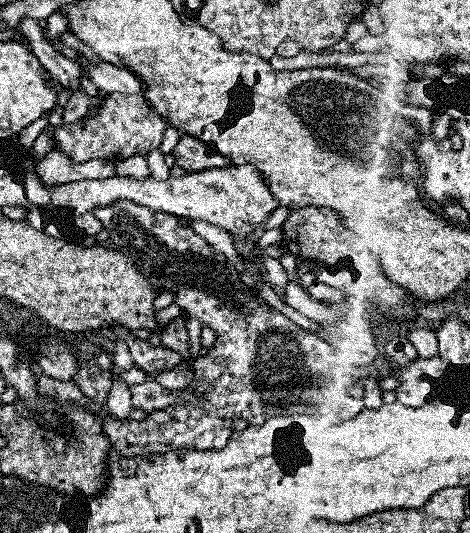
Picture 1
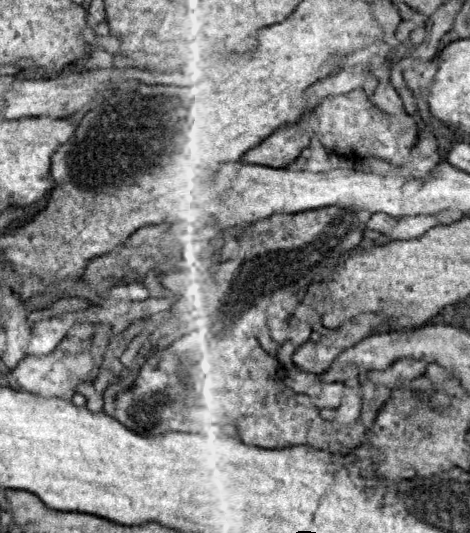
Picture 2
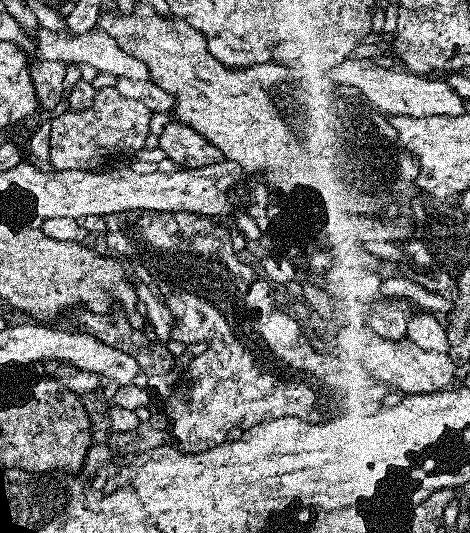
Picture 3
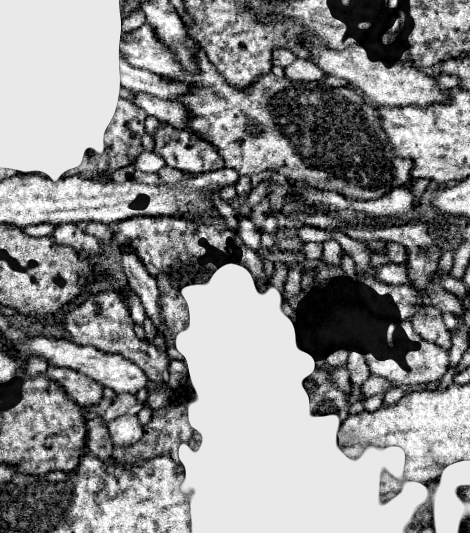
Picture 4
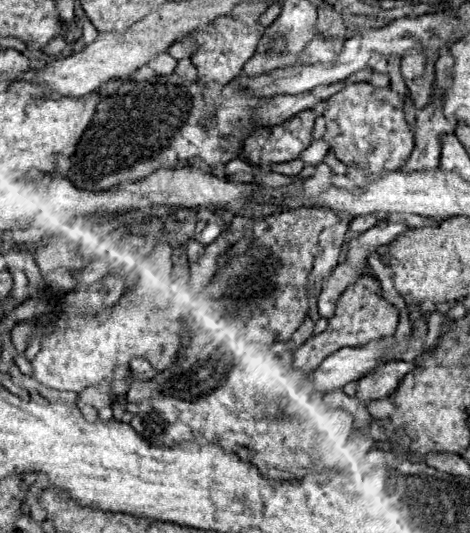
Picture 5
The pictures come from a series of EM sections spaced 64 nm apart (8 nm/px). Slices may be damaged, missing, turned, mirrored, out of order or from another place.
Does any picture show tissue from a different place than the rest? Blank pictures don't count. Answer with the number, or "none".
none

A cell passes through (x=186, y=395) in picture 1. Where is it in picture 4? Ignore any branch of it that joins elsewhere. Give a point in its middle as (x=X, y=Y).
(x=127, y=405)

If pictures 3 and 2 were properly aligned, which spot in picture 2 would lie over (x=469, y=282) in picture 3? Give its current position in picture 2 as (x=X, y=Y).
(x=2, y=284)

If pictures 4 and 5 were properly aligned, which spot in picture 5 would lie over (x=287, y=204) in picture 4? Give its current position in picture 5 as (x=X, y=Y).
(x=174, y=197)

